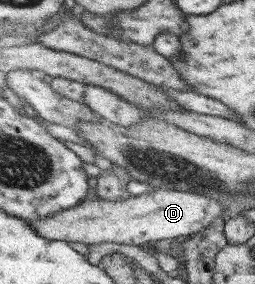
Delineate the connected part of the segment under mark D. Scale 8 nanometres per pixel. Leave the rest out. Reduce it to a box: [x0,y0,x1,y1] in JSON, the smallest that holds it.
[29,190,225,247]

